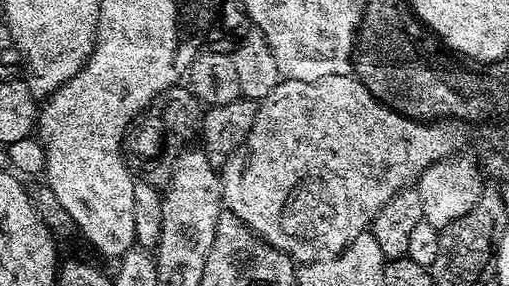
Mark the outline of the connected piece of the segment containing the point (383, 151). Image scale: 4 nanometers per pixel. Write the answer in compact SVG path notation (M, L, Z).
M352 73L347 76L327 76L318 82L286 78L278 82L275 89L266 98L260 99L254 126L245 140L245 145L239 152L231 155L223 167L221 196L224 209L230 214L239 216L239 220L243 220L243 224L252 228L264 242L289 255L294 263L308 264L318 256L342 254L345 247L351 245L360 234L366 233L372 227L375 216L400 190L412 187L428 166L435 164L441 158L448 158L454 153L453 134L445 126L448 125L414 122L412 118L396 114L394 110L373 98L371 92L367 92L365 85Z

